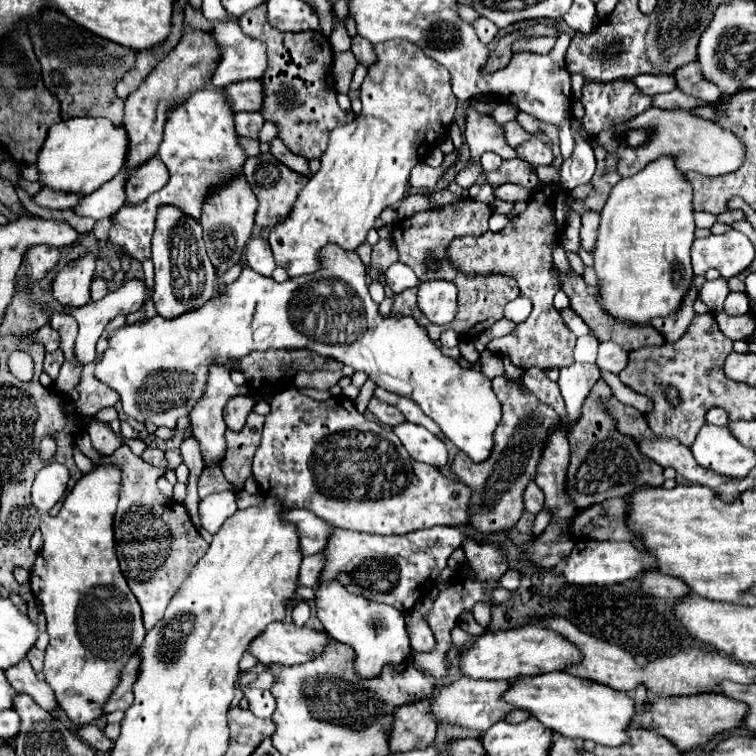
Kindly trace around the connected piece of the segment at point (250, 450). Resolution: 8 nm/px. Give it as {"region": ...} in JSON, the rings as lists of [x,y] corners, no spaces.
{"region":[[[249,414],[247,424],[241,432],[227,430],[227,456],[221,462],[221,470],[237,490],[241,490],[245,480],[251,476],[251,462],[255,450],[261,444],[261,432],[263,416],[257,414]]]}

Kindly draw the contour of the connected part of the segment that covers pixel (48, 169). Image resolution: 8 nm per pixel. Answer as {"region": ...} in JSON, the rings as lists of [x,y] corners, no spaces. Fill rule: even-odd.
{"region":[[[69,118],[49,128],[47,140],[37,156],[39,182],[43,188],[61,190],[67,194],[85,196],[95,192],[107,180],[111,180],[125,164],[127,134],[123,126],[115,128],[105,118]]]}

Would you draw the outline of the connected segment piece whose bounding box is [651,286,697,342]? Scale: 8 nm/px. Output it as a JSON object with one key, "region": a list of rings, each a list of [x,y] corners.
{"region":[[[693,286],[689,296],[683,302],[683,308],[679,312],[671,314],[669,318],[655,318],[655,322],[651,322],[653,328],[659,330],[659,334],[665,336],[665,342],[675,342],[687,332],[687,328],[689,328],[689,324],[691,324],[691,320],[695,316],[695,312],[693,312],[695,296],[697,296],[697,290]]]}

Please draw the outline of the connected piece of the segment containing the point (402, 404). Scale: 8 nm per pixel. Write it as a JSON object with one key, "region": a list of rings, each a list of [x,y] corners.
{"region":[[[375,388],[373,396],[375,396],[375,398],[379,398],[379,400],[383,400],[383,402],[387,402],[387,404],[393,404],[395,408],[399,408],[399,412],[401,412],[409,422],[413,422],[413,424],[419,424],[419,426],[427,428],[427,430],[429,430],[429,432],[433,432],[435,436],[439,436],[439,434],[441,434],[439,426],[437,426],[431,418],[427,418],[427,416],[421,412],[421,408],[419,408],[411,398],[395,396],[393,392],[387,392],[387,390],[383,390],[383,388]]]}

